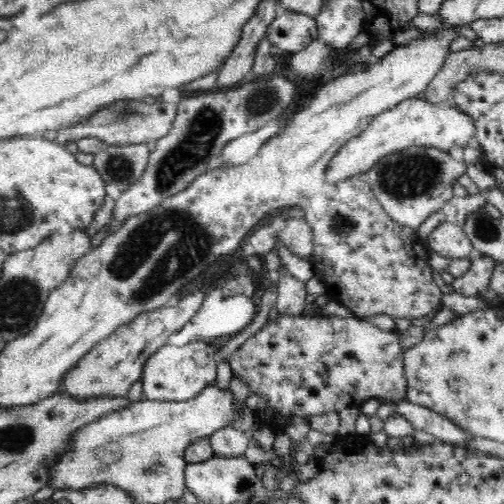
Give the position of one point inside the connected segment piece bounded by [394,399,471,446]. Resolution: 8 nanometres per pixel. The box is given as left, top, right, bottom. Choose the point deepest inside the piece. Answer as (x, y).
(441, 428)

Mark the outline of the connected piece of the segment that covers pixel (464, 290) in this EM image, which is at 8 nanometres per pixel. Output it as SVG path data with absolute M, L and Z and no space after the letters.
M476 249L468 254L468 258L471 262L470 270L458 278L454 277L451 286L464 296L479 297L488 292L489 280L498 262L478 253Z

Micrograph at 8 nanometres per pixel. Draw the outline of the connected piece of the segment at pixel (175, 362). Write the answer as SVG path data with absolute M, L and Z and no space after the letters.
M188 342L184 346L174 346L166 343L160 350L154 352L142 370L140 381L143 384L143 398L151 401L180 402L198 396L206 386L217 382L216 364L211 358L206 358L206 364L196 362L196 350L199 344Z

